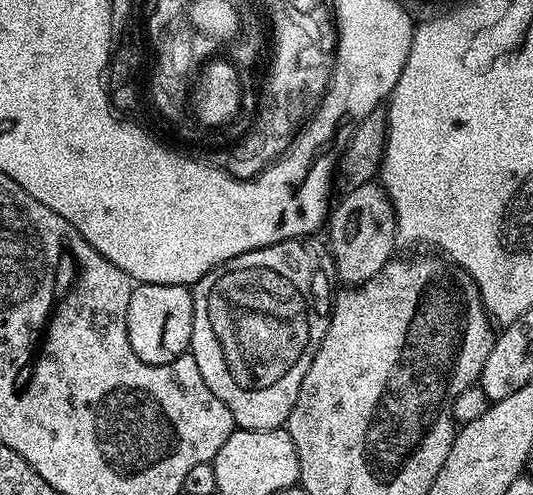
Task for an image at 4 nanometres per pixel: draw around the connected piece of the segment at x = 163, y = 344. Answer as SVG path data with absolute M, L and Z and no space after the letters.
M139 284L132 287L131 297L127 303L127 337L133 346L133 354L141 358L146 364L172 364L174 360L188 351L191 342L191 331L193 330L193 292L190 287L181 284Z

